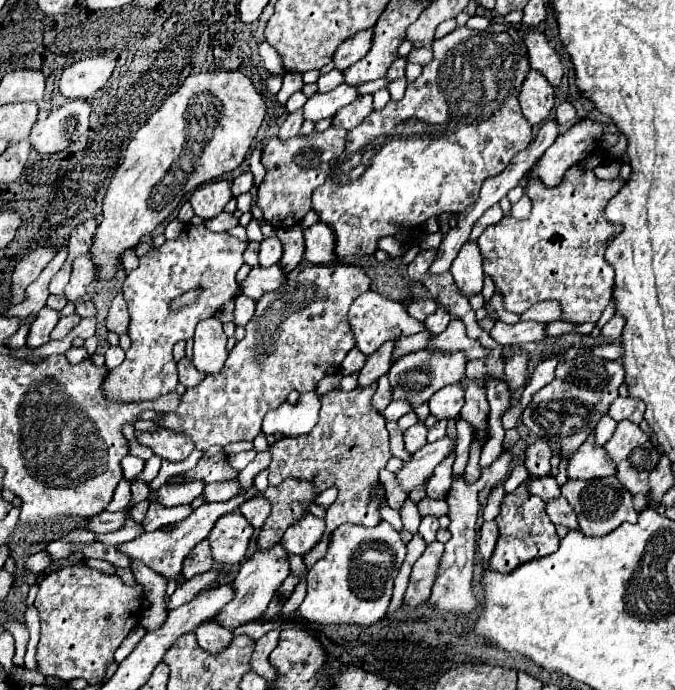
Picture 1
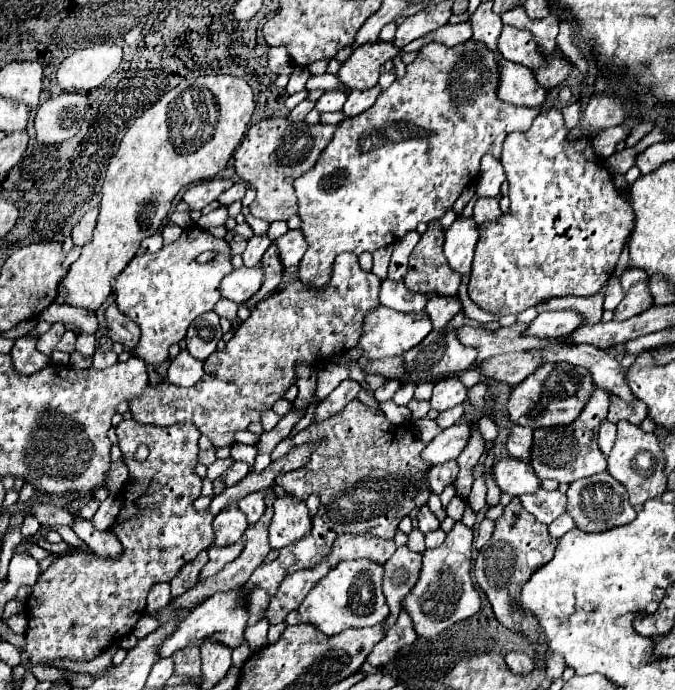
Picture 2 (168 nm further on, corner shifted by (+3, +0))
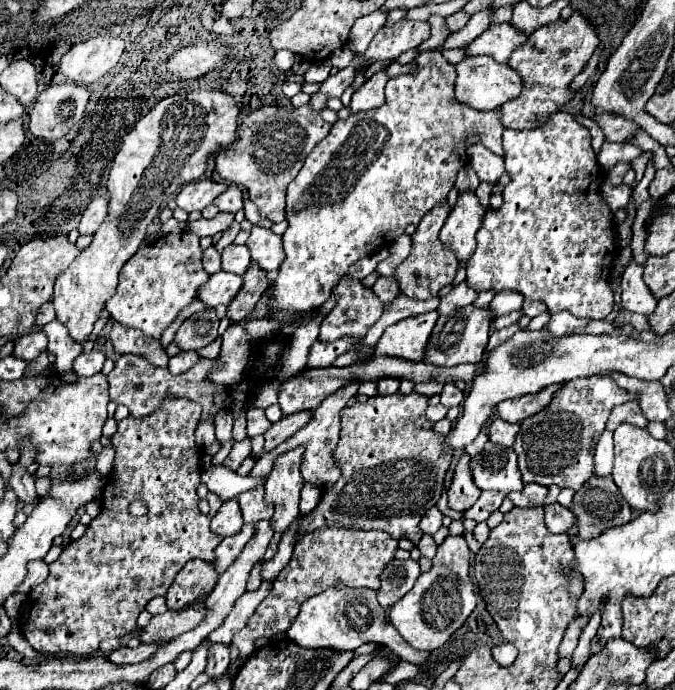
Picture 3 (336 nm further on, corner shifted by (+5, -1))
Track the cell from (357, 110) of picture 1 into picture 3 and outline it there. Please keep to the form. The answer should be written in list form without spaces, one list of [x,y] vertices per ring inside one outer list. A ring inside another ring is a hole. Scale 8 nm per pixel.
[[[385,70],[373,74],[365,84],[363,88],[359,88],[353,98],[351,98],[351,104],[349,104],[349,110],[351,114],[357,114],[357,112],[363,112],[363,110],[371,110],[371,108],[377,108],[383,104],[385,96],[383,96],[383,88],[387,84],[387,74]]]

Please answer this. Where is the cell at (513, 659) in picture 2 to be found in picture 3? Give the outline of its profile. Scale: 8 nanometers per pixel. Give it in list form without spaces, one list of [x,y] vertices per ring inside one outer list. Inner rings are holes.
[[[501,644],[493,648],[493,658],[497,660],[497,664],[513,664],[517,658],[517,648],[513,644]]]

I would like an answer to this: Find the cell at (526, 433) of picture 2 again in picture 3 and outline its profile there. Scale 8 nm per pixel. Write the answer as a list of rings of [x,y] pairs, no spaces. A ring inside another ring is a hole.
[[[495,418],[491,422],[489,438],[495,444],[501,444],[505,448],[511,448],[513,442],[515,442],[515,438],[517,438],[517,434],[519,434],[519,424],[509,424],[509,422],[501,420],[501,418]]]

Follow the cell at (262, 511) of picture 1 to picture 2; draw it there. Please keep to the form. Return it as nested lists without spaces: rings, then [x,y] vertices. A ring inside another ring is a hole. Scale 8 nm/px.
[[[251,493],[247,497],[243,497],[239,501],[239,509],[247,515],[247,521],[249,523],[255,523],[259,521],[259,517],[265,513],[265,499],[263,499],[263,493]]]

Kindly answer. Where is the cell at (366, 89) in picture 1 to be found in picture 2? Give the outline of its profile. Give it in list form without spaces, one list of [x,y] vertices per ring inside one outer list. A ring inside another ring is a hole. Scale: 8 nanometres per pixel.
[[[325,73],[325,75],[311,75],[309,77],[309,81],[307,81],[307,91],[315,91],[315,89],[325,89],[325,91],[333,91],[333,89],[337,89],[339,85],[343,85],[335,75],[329,75],[329,73]]]

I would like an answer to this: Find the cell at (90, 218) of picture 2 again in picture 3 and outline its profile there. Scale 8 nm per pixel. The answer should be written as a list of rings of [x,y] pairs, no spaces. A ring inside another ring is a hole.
[[[107,196],[95,198],[81,216],[79,234],[95,234],[101,222],[105,220],[105,216],[107,216]]]

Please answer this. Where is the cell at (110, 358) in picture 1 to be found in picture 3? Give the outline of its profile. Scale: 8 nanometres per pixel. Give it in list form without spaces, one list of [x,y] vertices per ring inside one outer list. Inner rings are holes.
[[[91,350],[89,354],[79,354],[77,360],[73,362],[73,370],[77,376],[93,376],[97,372],[101,372],[105,362],[105,354],[99,350]]]

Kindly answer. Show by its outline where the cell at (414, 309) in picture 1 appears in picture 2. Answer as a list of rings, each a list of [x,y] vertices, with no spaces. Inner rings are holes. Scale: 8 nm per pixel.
[[[385,279],[381,283],[379,299],[381,299],[381,305],[401,313],[421,313],[425,311],[425,305],[427,305],[427,297],[423,297],[421,293],[409,291],[403,281],[391,281],[391,279]]]

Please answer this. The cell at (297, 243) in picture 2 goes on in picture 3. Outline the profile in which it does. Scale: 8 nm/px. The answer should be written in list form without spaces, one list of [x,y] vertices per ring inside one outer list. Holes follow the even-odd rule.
[[[253,224],[251,236],[247,240],[247,246],[251,250],[251,260],[257,262],[269,276],[271,272],[277,272],[285,260],[283,250],[283,238],[271,232],[269,228]]]

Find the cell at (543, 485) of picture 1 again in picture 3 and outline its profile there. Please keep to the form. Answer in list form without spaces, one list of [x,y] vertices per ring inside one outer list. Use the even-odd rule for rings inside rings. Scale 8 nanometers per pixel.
[[[489,442],[483,450],[481,460],[471,460],[473,480],[479,490],[501,490],[505,494],[523,490],[523,480],[517,470],[517,454],[511,448],[501,448]]]

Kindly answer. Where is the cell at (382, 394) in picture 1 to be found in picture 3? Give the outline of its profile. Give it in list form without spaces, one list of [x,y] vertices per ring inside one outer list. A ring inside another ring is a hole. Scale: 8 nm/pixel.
[[[383,378],[377,382],[377,392],[379,396],[387,396],[387,394],[395,394],[399,390],[399,382],[393,378]]]

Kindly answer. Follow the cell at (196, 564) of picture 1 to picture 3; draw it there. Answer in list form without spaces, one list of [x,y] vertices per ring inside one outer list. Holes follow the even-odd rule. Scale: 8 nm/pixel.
[[[189,560],[185,568],[177,574],[167,592],[167,608],[177,610],[181,604],[189,604],[189,600],[197,600],[203,590],[211,590],[217,582],[219,574],[205,560]]]

